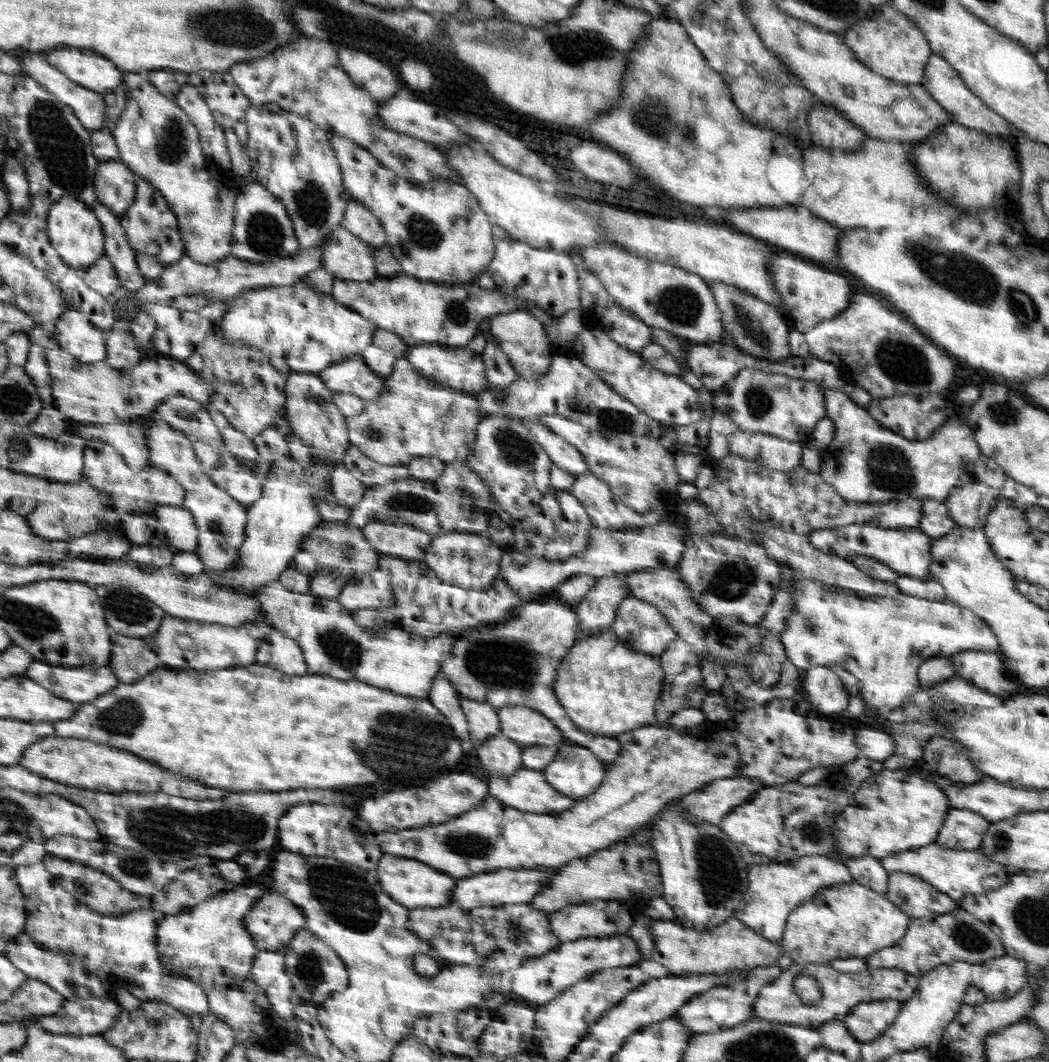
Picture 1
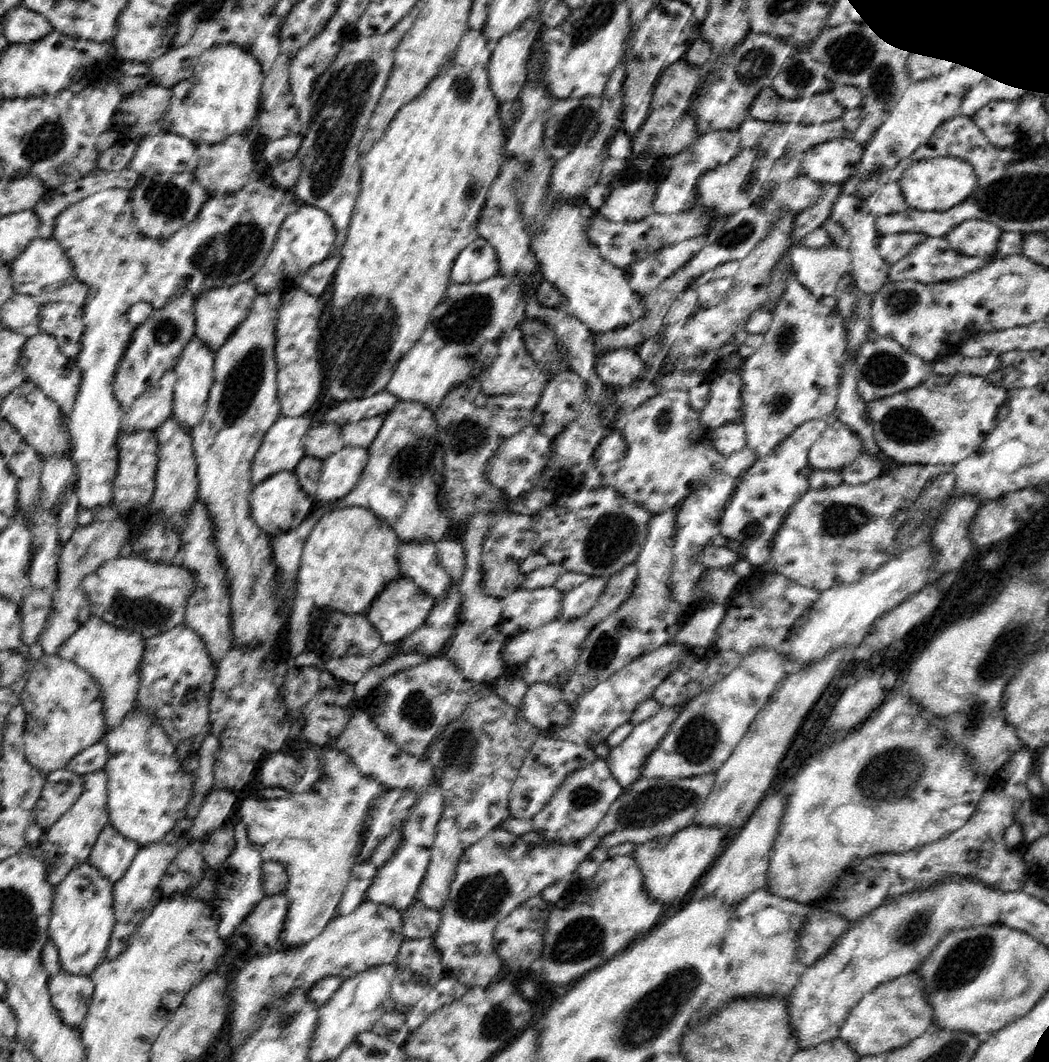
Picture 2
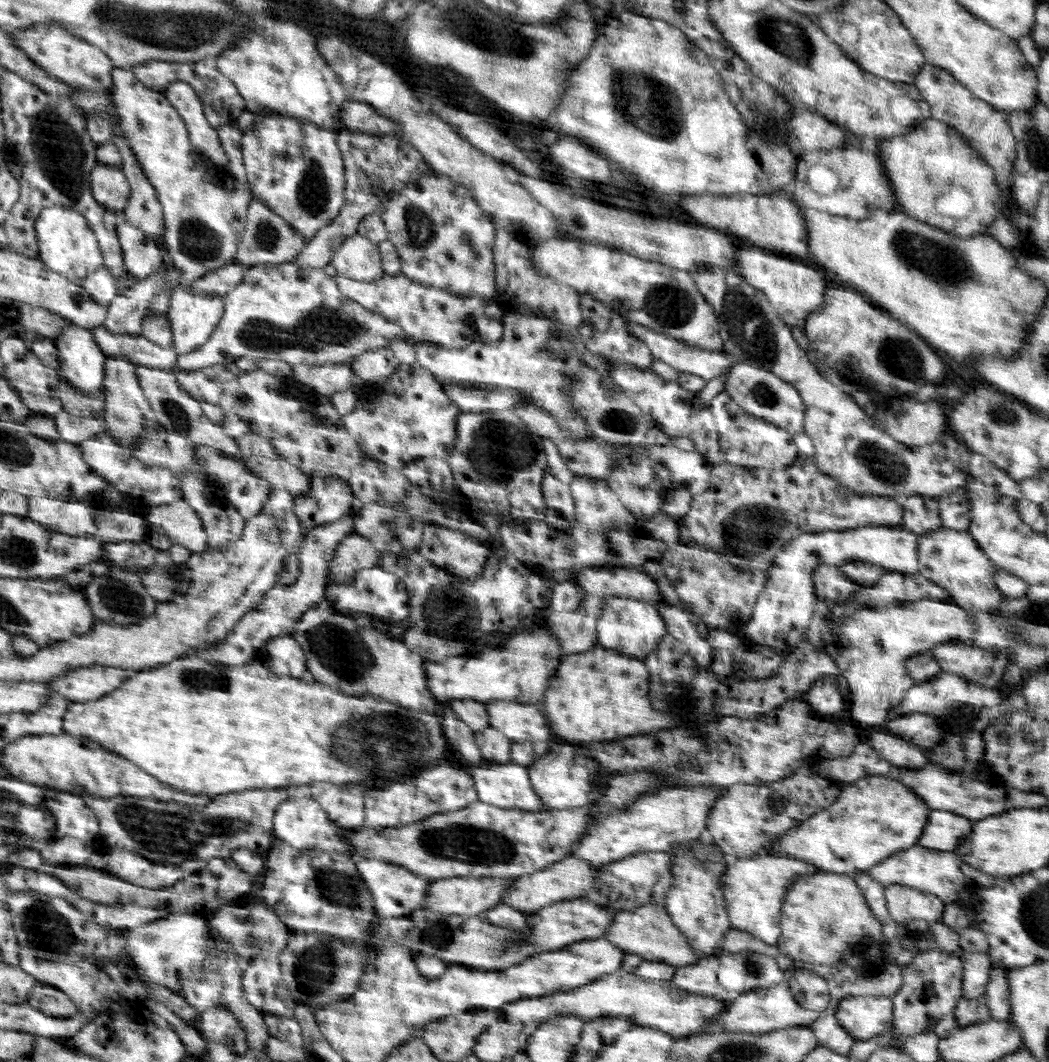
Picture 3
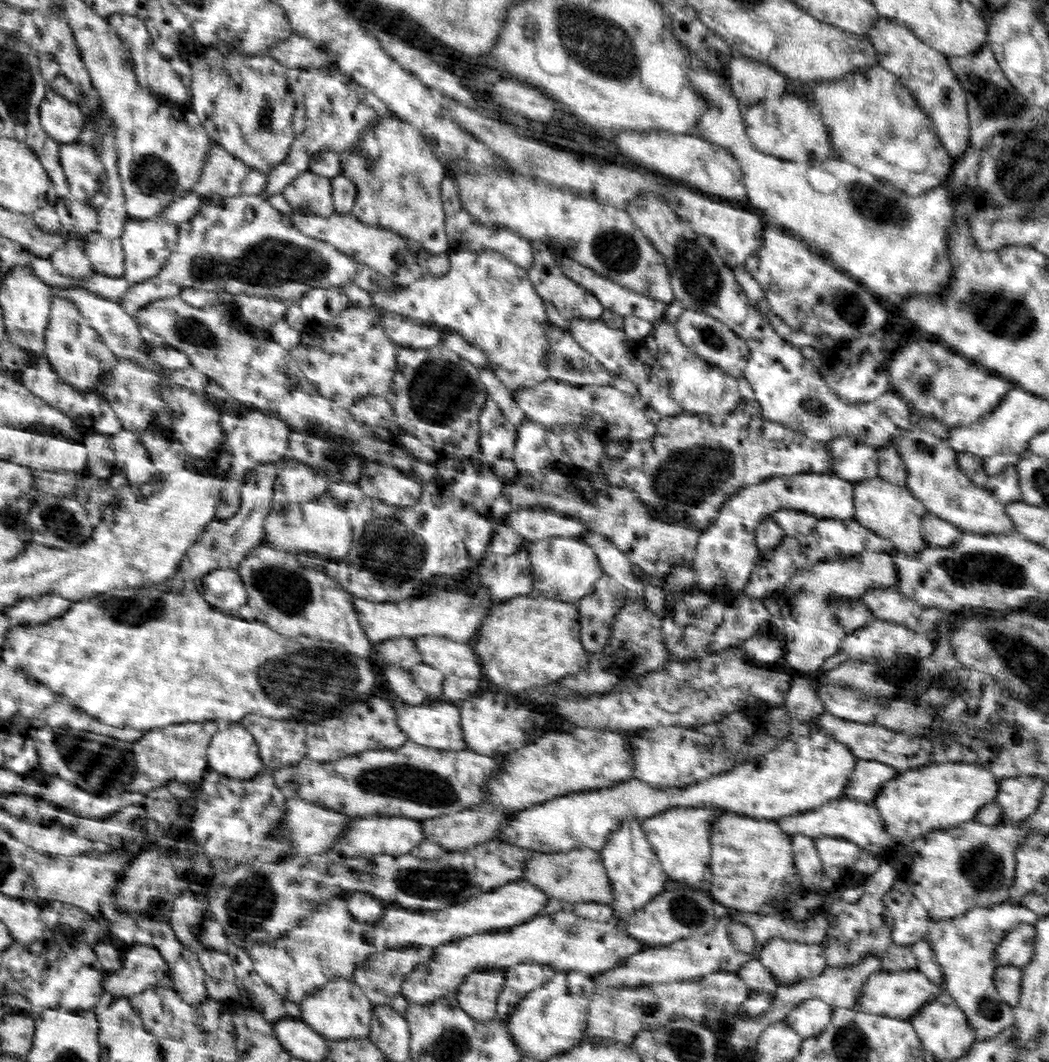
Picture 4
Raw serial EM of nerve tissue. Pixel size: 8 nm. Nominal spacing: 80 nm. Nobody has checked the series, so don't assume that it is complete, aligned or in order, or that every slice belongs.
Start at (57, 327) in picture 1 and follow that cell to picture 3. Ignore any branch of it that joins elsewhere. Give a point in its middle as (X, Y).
(82, 362)

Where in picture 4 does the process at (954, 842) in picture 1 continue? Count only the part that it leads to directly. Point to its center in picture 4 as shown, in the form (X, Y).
(868, 776)

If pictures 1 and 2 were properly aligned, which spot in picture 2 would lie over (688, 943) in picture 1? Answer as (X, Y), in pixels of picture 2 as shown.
(83, 567)

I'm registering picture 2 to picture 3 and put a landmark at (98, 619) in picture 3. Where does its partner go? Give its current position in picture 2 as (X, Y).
(565, 97)

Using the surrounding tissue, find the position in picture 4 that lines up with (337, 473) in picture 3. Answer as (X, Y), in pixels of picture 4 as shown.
(282, 408)

